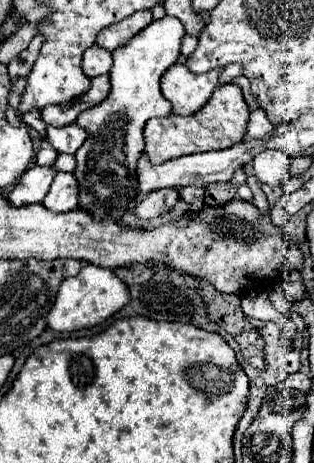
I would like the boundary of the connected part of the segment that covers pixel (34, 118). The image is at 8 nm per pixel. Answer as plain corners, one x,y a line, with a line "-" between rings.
31,110
27,114
21,114
21,122
35,128
39,134
41,134
41,130
45,130
45,122
41,120
41,110

